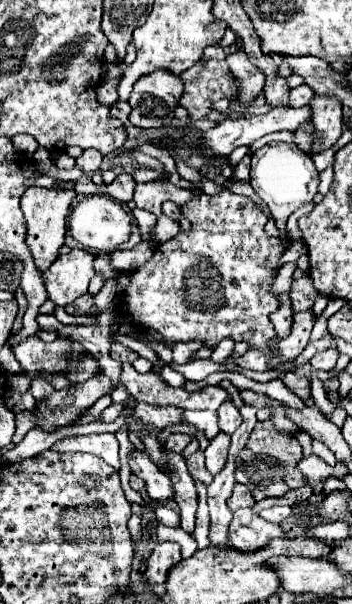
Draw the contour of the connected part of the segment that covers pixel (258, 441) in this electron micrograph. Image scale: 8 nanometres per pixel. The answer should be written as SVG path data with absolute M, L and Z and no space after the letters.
M272 421L256 423L256 427L250 433L250 439L246 443L246 449L254 451L254 453L272 455L272 457L278 457L280 461L284 461L288 465L288 471L284 473L284 481L288 483L290 489L300 487L300 481L304 481L304 477L296 471L296 463L302 459L300 443L296 441L294 435L278 433L272 427Z

